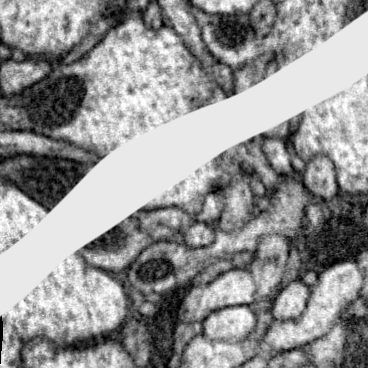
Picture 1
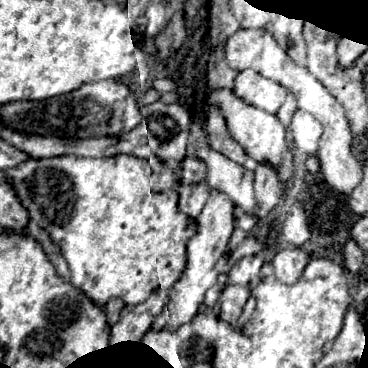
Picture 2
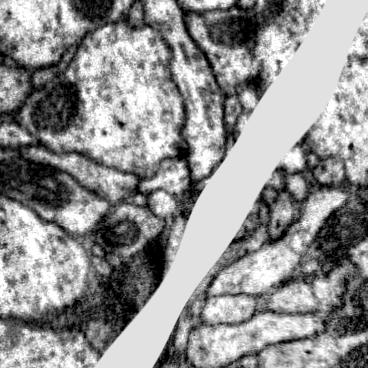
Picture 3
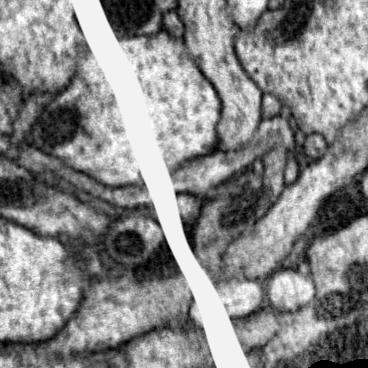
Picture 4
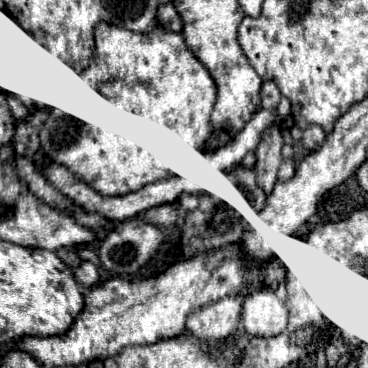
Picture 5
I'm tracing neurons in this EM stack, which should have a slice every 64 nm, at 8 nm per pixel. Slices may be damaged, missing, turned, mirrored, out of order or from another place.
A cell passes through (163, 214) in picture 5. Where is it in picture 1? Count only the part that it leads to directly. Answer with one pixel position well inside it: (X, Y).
(200, 235)

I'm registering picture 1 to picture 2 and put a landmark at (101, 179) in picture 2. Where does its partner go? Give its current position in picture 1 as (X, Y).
(95, 126)

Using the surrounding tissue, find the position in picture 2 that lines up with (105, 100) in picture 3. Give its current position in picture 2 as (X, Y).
(103, 219)

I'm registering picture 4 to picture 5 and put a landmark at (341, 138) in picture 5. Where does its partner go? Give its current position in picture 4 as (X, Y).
(342, 146)

